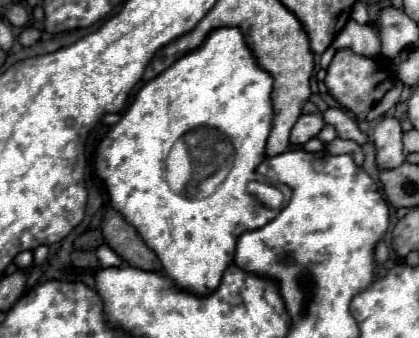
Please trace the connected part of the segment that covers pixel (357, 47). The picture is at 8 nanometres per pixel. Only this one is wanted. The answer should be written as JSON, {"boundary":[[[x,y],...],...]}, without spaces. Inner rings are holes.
{"boundary":[[[348,21],[348,25],[338,33],[334,39],[334,49],[350,49],[356,55],[378,59],[380,53],[380,39],[376,37],[370,25],[358,25],[356,21]]]}

